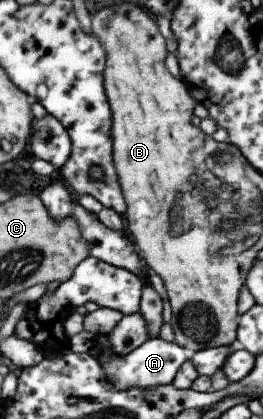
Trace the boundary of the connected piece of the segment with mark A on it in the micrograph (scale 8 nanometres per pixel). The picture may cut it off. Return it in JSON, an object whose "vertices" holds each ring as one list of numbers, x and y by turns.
{"vertices":[[161,337,149,338,126,356,111,352,98,353,98,360,104,376,118,389,154,388,171,384,184,361,191,360,194,353,181,347,177,342,168,342]]}

